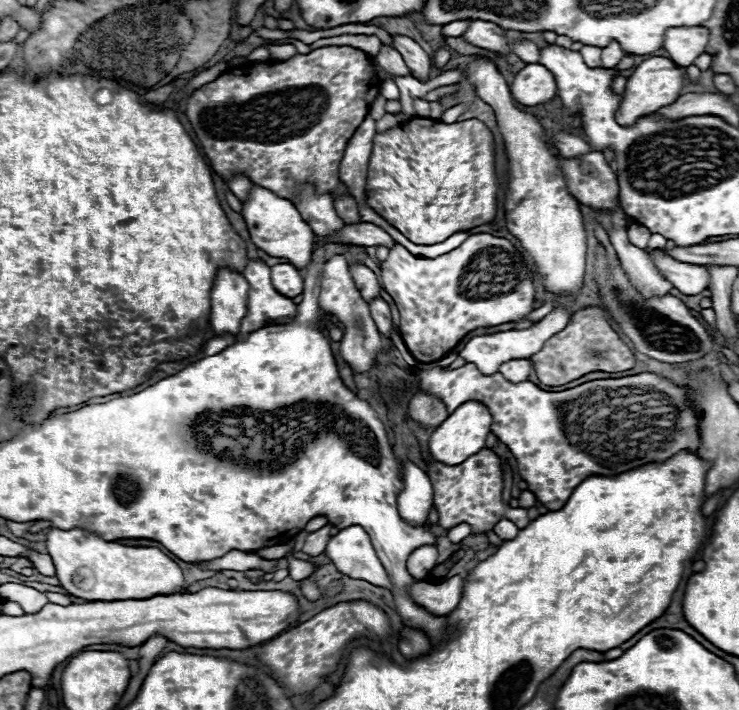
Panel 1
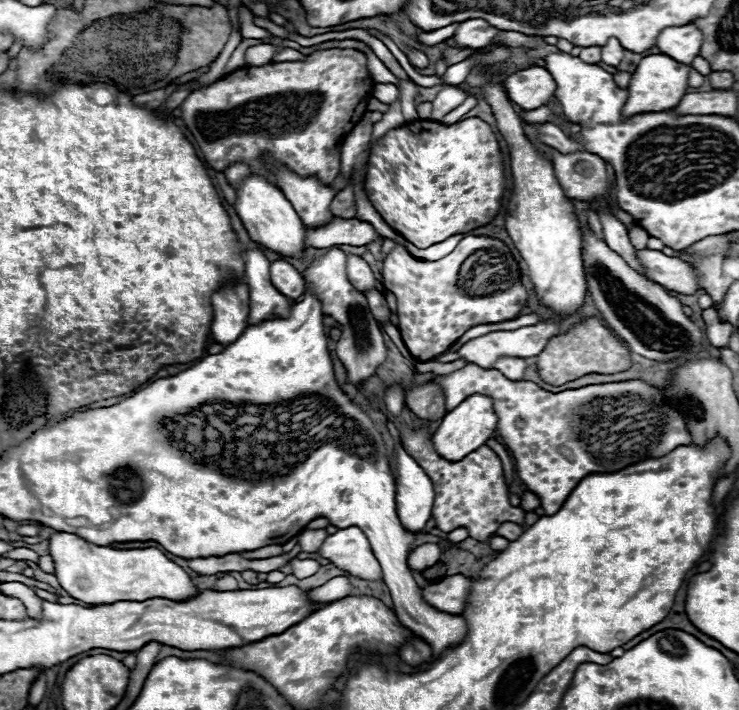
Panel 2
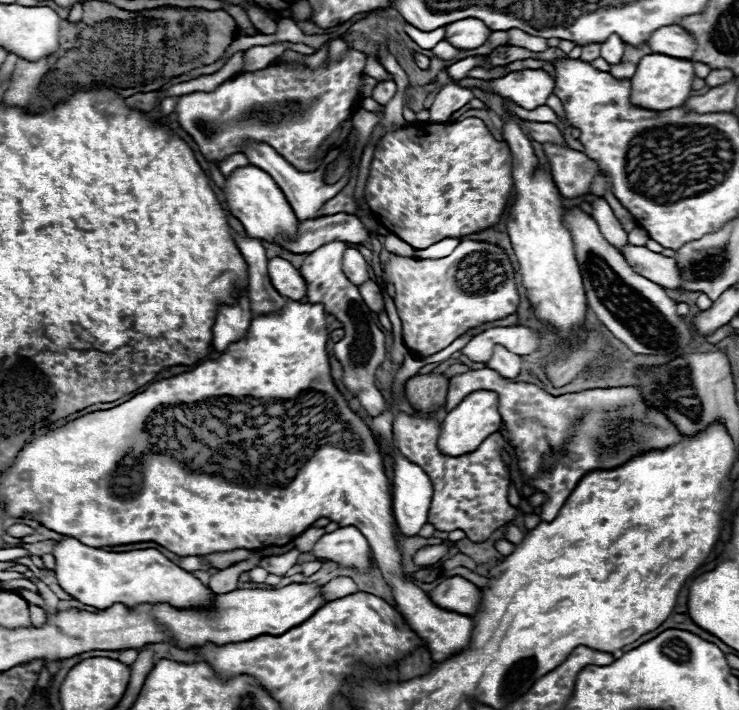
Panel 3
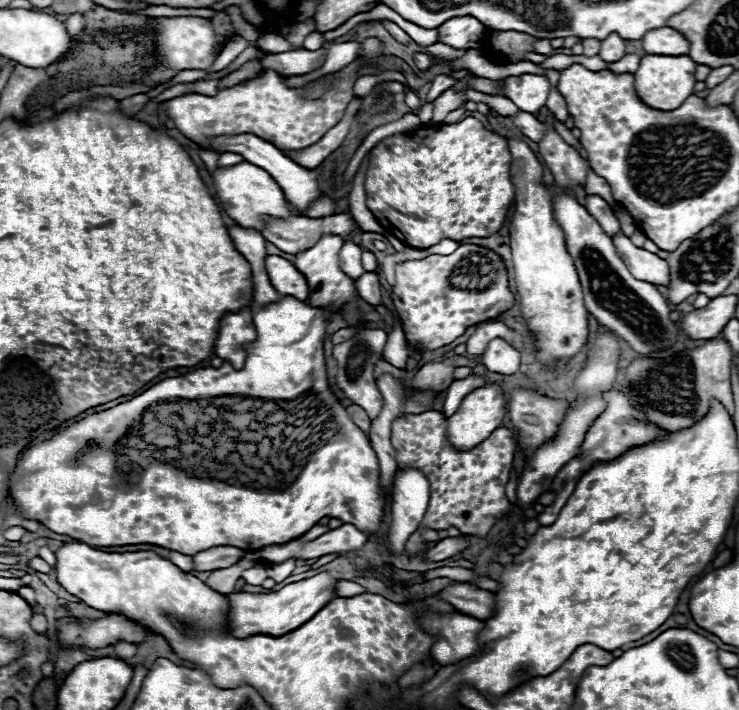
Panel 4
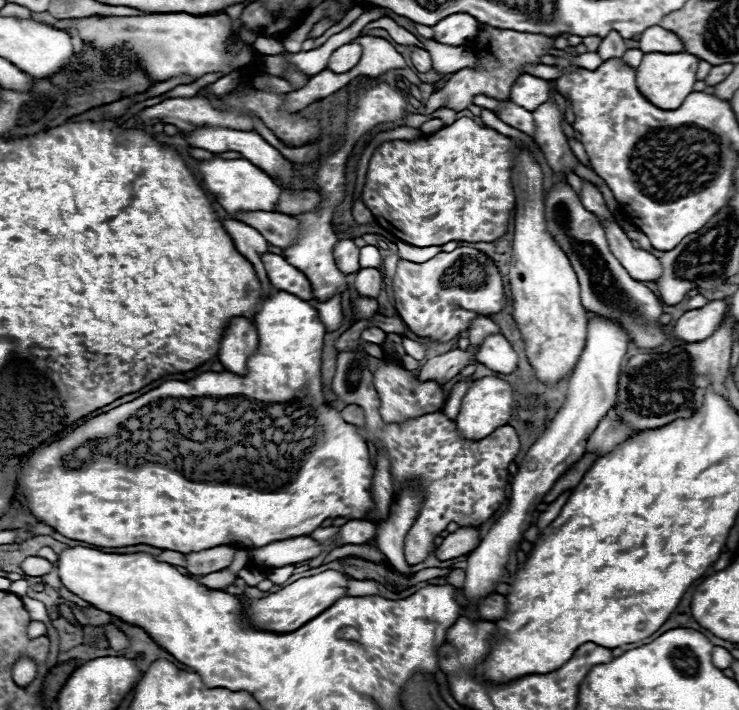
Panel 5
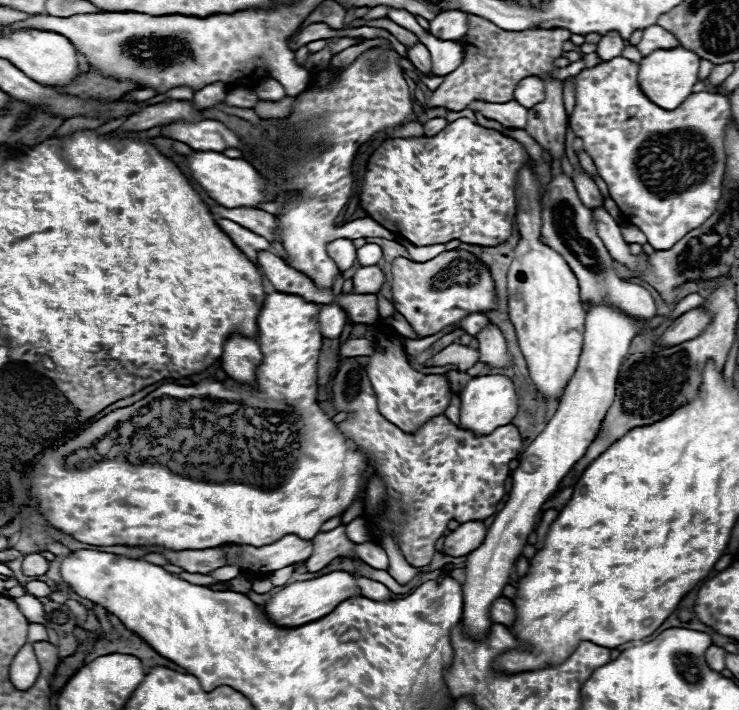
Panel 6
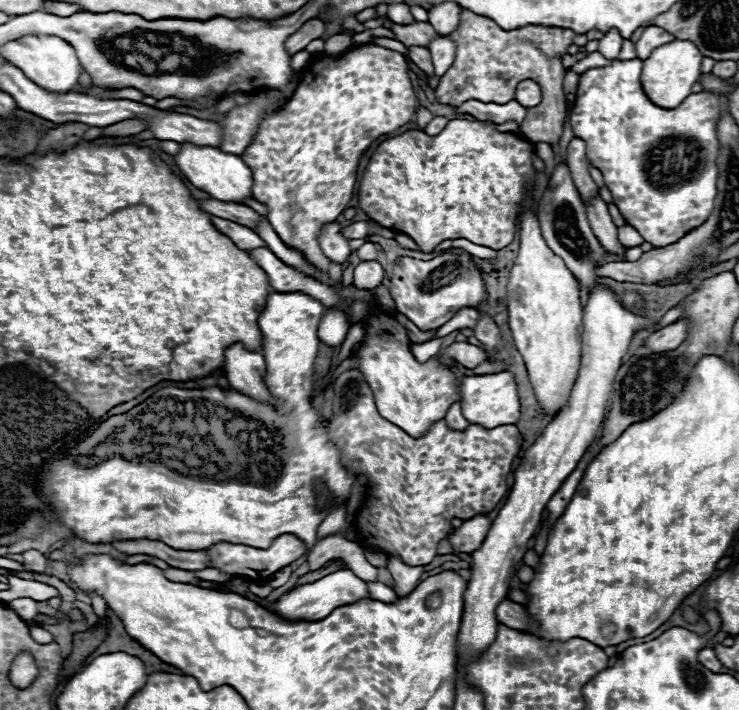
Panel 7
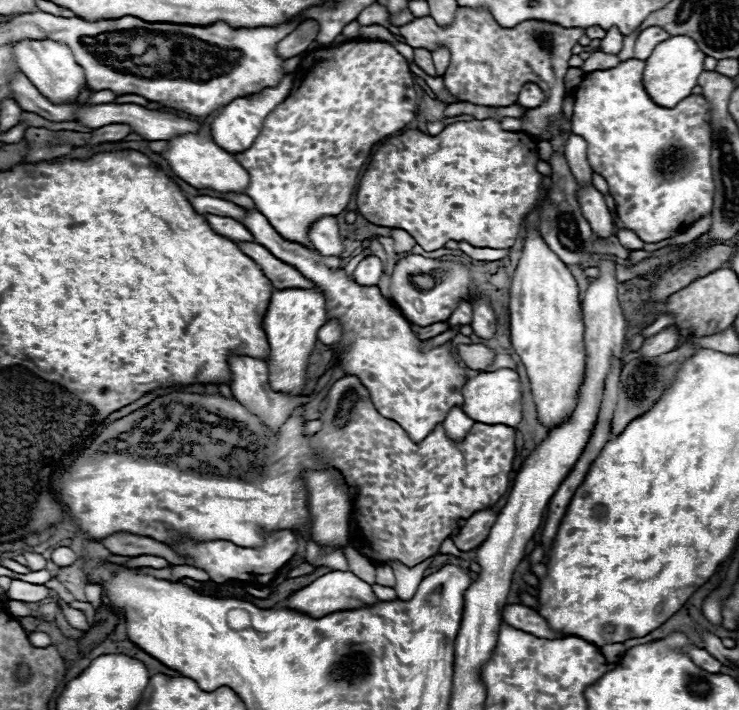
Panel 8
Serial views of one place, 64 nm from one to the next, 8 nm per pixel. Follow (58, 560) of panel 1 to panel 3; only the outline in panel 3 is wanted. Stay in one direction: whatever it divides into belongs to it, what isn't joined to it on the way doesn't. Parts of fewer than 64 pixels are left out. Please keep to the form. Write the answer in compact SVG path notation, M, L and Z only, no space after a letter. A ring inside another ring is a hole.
M64 538L62 542L58 542L54 546L54 558L56 558L56 576L58 576L58 584L72 594L76 600L80 600L82 604L94 606L98 610L106 610L114 604L126 604L130 608L138 606L138 604L170 604L174 608L210 608L214 604L214 592L204 586L198 578L194 578L190 572L184 572L182 568L178 568L174 562L170 562L164 554L160 554L154 548L148 550L132 550L132 552L106 552L100 548L92 548L92 546L84 546L82 542L78 542L76 538Z

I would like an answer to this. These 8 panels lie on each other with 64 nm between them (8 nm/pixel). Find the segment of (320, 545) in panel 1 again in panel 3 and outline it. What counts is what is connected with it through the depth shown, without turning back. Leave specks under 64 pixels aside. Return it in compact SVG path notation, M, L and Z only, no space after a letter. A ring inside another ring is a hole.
M308 528L306 532L302 532L302 534L294 540L294 544L296 544L296 548L298 548L300 552L308 552L310 546L314 546L314 542L316 542L322 534L326 534L324 528Z

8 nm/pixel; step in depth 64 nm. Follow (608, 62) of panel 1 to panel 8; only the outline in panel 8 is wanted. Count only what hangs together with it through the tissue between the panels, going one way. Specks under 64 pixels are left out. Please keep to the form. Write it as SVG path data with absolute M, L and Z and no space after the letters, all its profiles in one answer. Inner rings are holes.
M612 26L610 30L606 30L606 36L602 38L602 44L600 44L600 48L602 48L602 52L608 52L608 54L618 54L620 52L620 48L622 48L622 32L616 28L616 26Z

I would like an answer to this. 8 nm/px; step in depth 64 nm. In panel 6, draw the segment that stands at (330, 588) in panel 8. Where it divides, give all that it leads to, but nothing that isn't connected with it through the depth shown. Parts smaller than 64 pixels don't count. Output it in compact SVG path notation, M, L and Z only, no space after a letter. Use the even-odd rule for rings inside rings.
M336 570L336 572L318 576L312 580L302 580L302 582L294 582L290 586L286 586L282 592L274 594L272 600L262 610L268 614L268 618L274 624L292 628L292 626L302 626L306 622L320 620L326 614L330 614L340 602L344 602L348 598L356 598L356 596L360 596L356 576L350 572L344 572L344 570Z

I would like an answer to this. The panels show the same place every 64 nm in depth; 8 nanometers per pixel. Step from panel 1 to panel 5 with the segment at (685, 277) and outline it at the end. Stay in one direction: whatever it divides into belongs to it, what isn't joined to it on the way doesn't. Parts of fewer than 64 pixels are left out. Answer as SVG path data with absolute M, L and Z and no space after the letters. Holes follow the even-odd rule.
M600 222L608 240L608 246L612 254L622 262L622 266L628 270L628 274L642 282L652 282L662 274L662 266L656 256L652 256L646 250L636 250L632 242L626 238L624 230L616 222Z

